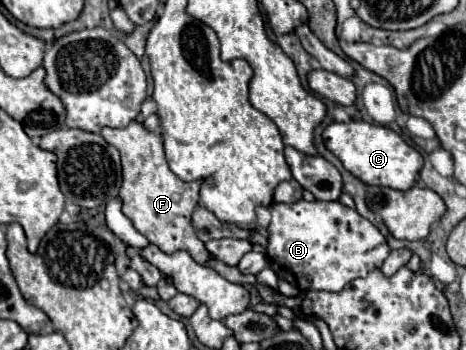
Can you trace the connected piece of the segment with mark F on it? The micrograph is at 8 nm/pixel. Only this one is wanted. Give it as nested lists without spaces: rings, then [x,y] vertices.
[[[132,121],[128,127],[124,129],[102,129],[100,135],[110,143],[114,145],[118,151],[120,151],[120,157],[122,157],[122,187],[120,187],[120,197],[122,197],[122,211],[124,215],[134,223],[134,227],[150,241],[154,243],[156,247],[160,247],[164,253],[174,253],[174,251],[188,251],[190,257],[196,261],[196,263],[206,263],[210,253],[206,251],[204,243],[196,237],[194,233],[194,227],[192,227],[192,211],[198,203],[198,193],[200,193],[200,181],[194,181],[194,183],[184,183],[180,181],[178,177],[174,177],[174,173],[170,171],[168,163],[166,163],[166,157],[164,157],[164,143],[162,143],[162,137],[158,133],[150,133],[142,123],[138,121]]]

